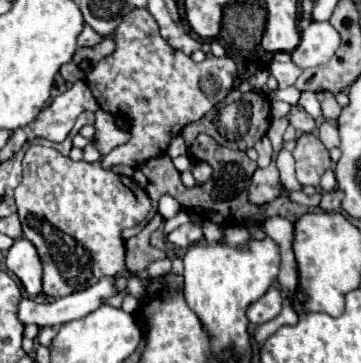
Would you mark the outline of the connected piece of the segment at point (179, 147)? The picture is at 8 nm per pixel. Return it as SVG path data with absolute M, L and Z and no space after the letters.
M175 137L171 143L169 143L169 149L167 149L167 155L169 157L176 158L180 155L187 154L187 145L185 145L185 141L183 141L183 137Z

